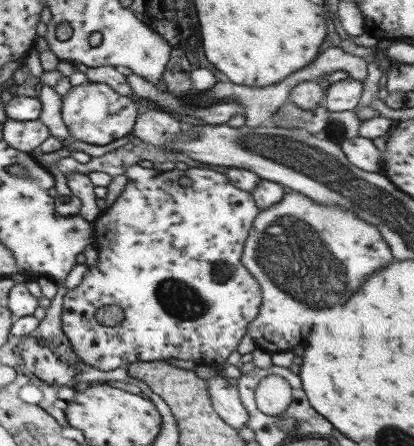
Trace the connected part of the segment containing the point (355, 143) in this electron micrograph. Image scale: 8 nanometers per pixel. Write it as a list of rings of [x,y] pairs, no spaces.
[[[361,136],[347,138],[341,142],[340,147],[349,162],[361,170],[374,173],[383,171],[381,152],[375,147],[372,139]]]

